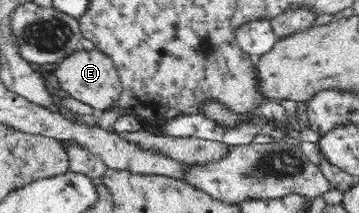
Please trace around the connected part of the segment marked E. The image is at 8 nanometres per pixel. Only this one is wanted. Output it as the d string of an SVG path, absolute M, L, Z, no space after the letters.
M97 48L91 51L77 49L65 59L57 63L55 69L60 89L65 90L76 102L87 103L96 115L113 109L114 103L119 99L122 92L122 83L112 59L99 52Z

